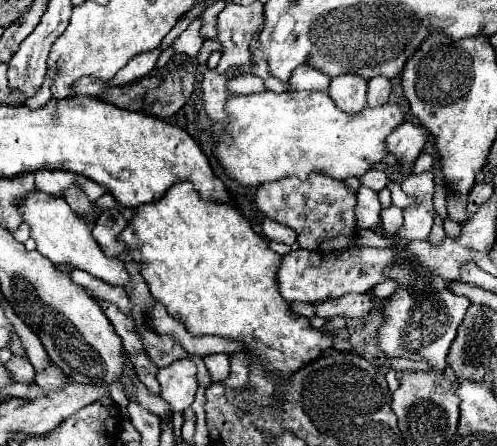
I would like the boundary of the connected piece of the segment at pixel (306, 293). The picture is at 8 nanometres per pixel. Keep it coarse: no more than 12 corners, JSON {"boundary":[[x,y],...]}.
{"boundary":[[352,246],[282,258],[288,302],[324,302],[386,280],[392,248]]}

